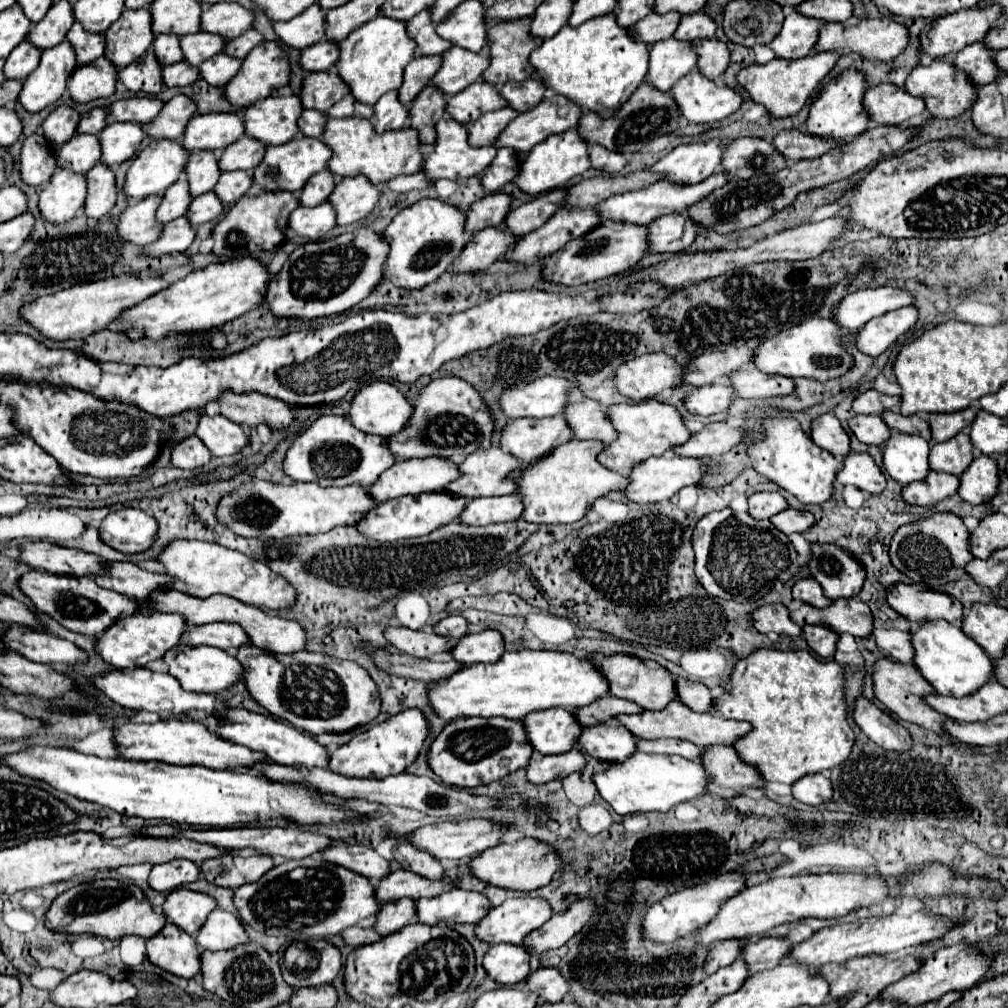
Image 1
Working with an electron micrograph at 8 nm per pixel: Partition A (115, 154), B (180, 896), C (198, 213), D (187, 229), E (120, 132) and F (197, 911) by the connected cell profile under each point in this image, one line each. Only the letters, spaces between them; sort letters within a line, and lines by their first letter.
A E
B F
C
D

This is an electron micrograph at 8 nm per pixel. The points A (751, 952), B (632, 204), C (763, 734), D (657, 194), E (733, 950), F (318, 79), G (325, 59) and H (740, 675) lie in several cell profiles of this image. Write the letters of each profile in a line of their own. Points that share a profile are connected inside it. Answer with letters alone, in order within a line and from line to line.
A
B D
C H
E
F
G

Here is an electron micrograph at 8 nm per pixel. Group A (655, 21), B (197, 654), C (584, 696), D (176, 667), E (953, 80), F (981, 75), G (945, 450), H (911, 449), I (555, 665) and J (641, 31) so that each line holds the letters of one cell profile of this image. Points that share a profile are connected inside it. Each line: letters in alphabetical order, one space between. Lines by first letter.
A J
B D
C I
E
F
G
H

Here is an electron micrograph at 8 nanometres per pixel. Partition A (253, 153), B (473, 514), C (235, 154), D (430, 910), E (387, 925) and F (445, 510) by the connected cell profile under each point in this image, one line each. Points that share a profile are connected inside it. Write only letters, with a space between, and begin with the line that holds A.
A C
B
D
E
F

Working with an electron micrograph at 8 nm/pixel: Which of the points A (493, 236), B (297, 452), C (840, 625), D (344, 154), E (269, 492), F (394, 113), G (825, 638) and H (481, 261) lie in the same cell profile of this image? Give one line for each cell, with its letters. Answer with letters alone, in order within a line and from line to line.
A H
B
C
D
E
F
G

